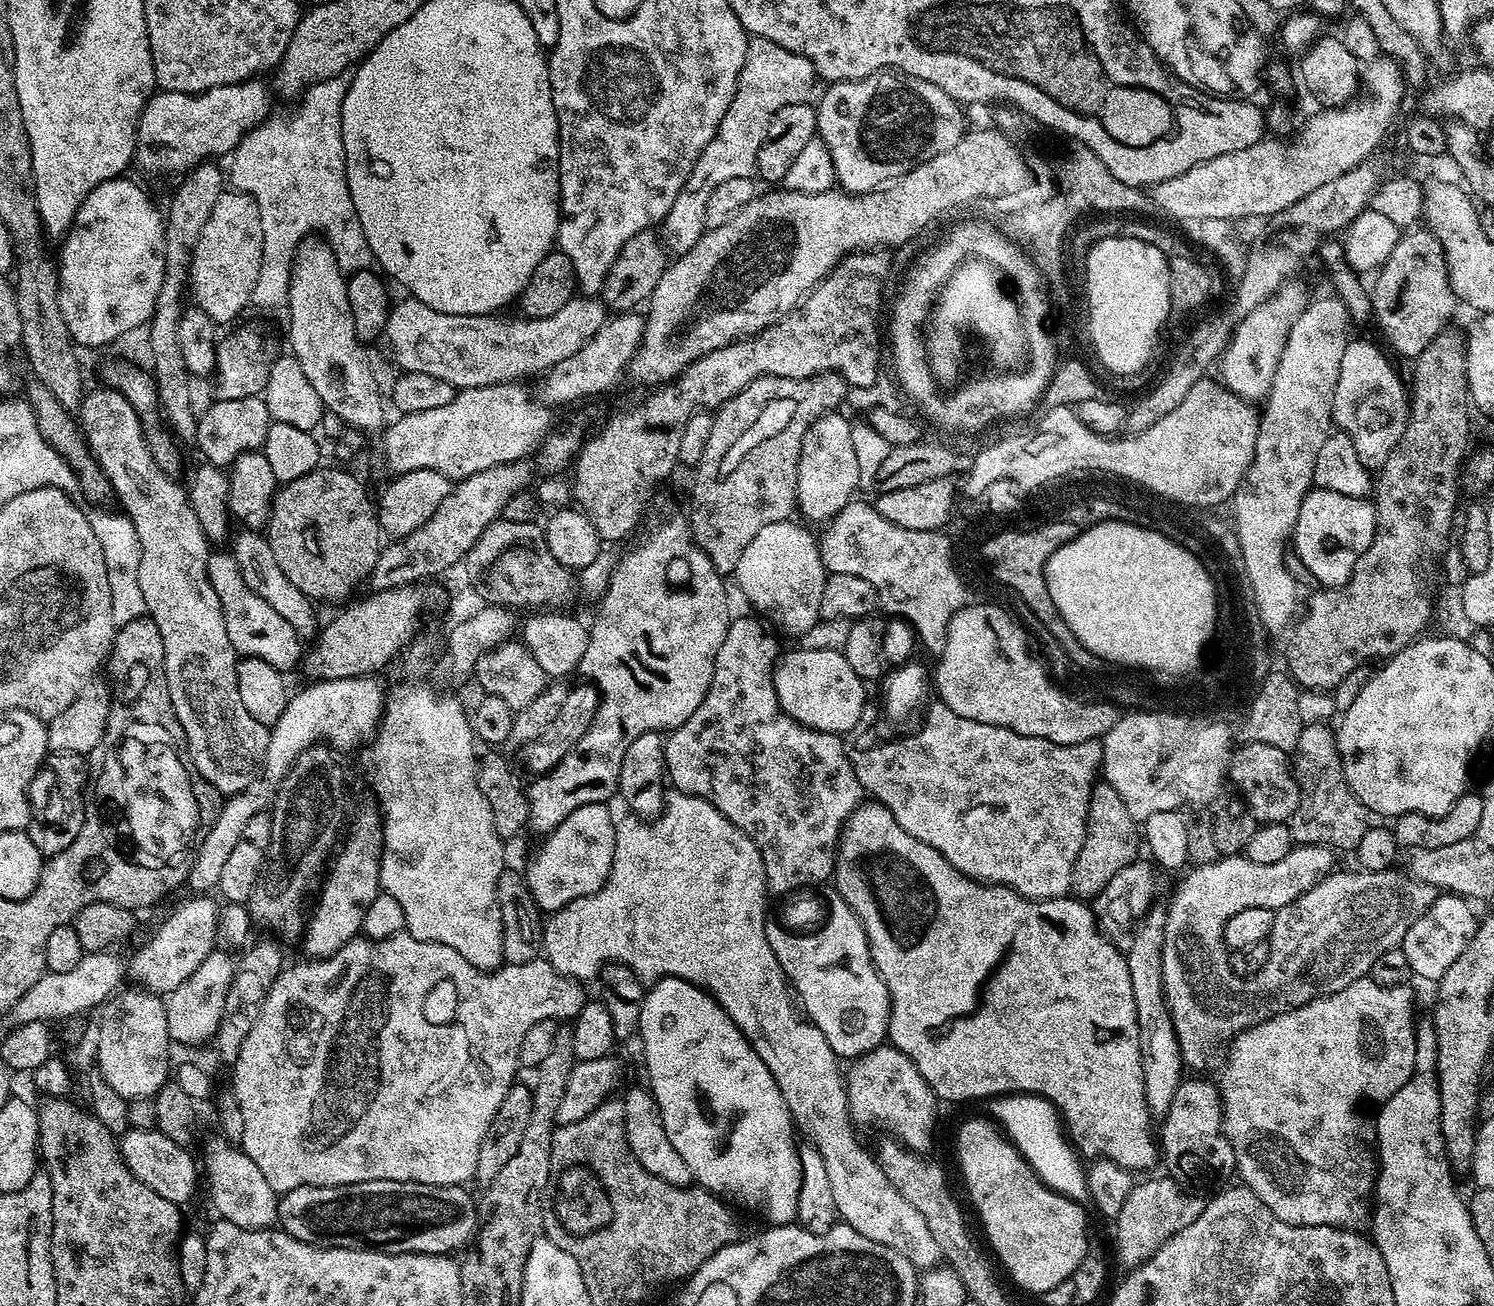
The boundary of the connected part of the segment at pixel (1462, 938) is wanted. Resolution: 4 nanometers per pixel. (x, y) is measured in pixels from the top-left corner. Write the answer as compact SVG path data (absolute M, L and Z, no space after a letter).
M1437 895L1430 910L1426 910L1426 914L1422 914L1422 918L1418 918L1418 922L1410 926L1410 930L1406 930L1402 947L1406 954L1406 962L1410 962L1413 977L1421 976L1424 980L1439 982L1442 974L1450 970L1450 965L1456 961L1458 954L1462 954L1462 950L1470 946L1470 938L1474 938L1478 923L1478 916L1472 913L1471 906L1473 907L1463 896Z

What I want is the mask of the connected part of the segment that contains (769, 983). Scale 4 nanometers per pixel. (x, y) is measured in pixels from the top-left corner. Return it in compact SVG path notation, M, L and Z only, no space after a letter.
M673 791L664 801L663 812L655 818L649 820L644 818L627 819L624 821L621 819L617 823L614 862L602 887L589 896L574 898L574 902L562 906L562 910L551 913L543 921L543 955L554 966L554 970L558 970L563 976L569 976L581 982L595 981L606 965L614 963L625 964L638 979L648 986L655 984L657 980L665 980L667 976L673 976L674 978L682 978L691 984L697 984L704 991L709 992L722 1006L722 1010L726 1010L726 1014L730 1014L734 1026L738 1026L738 1030L742 1030L742 1034L750 1042L750 1046L754 1046L754 1054L758 1054L758 1058L762 1058L762 1062L766 1062L766 1070L770 1070L770 1074L774 1074L774 1082L778 1082L778 1090L782 1090L782 1098L786 1098L786 1106L792 1115L793 1125L798 1129L799 1135L801 1137L804 1135L806 1138L804 1140L816 1148L818 1154L821 1155L822 1162L826 1166L826 1175L830 1180L835 1215L843 1223L849 1224L854 1230L858 1230L858 1234L870 1238L870 1242L882 1242L882 1246L890 1246L890 1250L898 1250L898 1254L902 1254L902 1258L906 1258L906 1262L910 1262L918 1270L937 1267L942 1260L940 1247L938 1242L934 1242L934 1234L930 1234L930 1226L926 1226L926 1218L922 1218L922 1214L918 1210L914 1210L914 1206L910 1206L910 1202L906 1202L906 1198L902 1198L902 1194L898 1194L898 1190L894 1190L894 1186L886 1178L882 1166L876 1161L875 1155L869 1149L867 1152L864 1149L863 1142L856 1137L858 1128L848 1109L848 1089L845 1077L842 1075L842 1068L840 1072L841 1061L834 1054L830 1042L826 1042L826 1034L822 1034L822 1030L818 1030L816 1024L798 1012L796 1016L795 1010L792 1009L793 997L790 995L788 977L785 976L774 950L770 950L770 942L766 938L766 926L770 919L770 913L768 913L770 885L764 873L764 863L758 846L745 832L738 830L738 826L734 826L734 822L727 820L710 802L685 792Z

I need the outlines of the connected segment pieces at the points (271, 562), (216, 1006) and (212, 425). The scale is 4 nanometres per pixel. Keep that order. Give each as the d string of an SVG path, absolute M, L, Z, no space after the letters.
M259 531L238 532L231 537L230 551L238 562L238 570L242 570L242 578L246 578L246 586L250 586L250 590L254 590L258 598L263 598L270 606L274 606L274 610L278 610L278 614L282 614L282 618L286 618L286 622L294 626L301 638L315 637L318 632L317 605L306 594L302 594L302 590L298 590L298 586L294 586L294 582L286 578L286 574L282 574L282 566L278 566L278 561L274 559L274 550L270 550L267 539Z
M213 949L205 961L178 986L169 993L165 1001L167 1010L168 1037L173 1043L200 1044L215 1035L218 1022L221 1020L222 1009L225 1006L227 991L233 982L235 961L223 949Z
M260 396L216 400L197 419L195 447L200 447L203 459L217 468L227 469L242 454L255 452L263 445L266 430L273 423L270 410Z

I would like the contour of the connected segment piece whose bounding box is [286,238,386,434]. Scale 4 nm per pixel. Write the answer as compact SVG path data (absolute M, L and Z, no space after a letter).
M309 238L300 243L296 257L292 260L292 278L288 287L288 344L290 355L302 366L310 386L318 398L322 398L325 409L335 412L344 420L349 429L359 430L365 434L379 433L385 427L385 402L378 401L371 373L368 372L365 353L367 347L356 336L354 314L350 314L350 298L345 273L336 265L336 256L328 241L323 238Z

